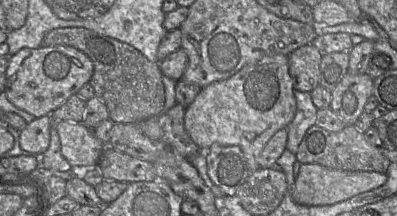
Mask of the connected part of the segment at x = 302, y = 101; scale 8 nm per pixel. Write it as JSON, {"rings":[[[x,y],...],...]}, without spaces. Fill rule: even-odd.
{"rings":[[[294,91],[297,110],[293,120],[287,126],[286,150],[295,154],[307,130],[316,125],[317,107],[309,92]]]}

